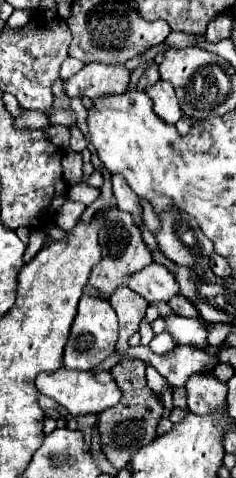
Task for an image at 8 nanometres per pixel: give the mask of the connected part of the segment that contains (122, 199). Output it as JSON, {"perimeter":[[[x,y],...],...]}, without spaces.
{"perimeter":[[[120,174],[112,176],[112,190],[114,190],[114,198],[116,198],[116,206],[124,212],[130,212],[134,218],[134,224],[140,226],[142,224],[142,204],[140,198],[128,188],[126,180]]]}

